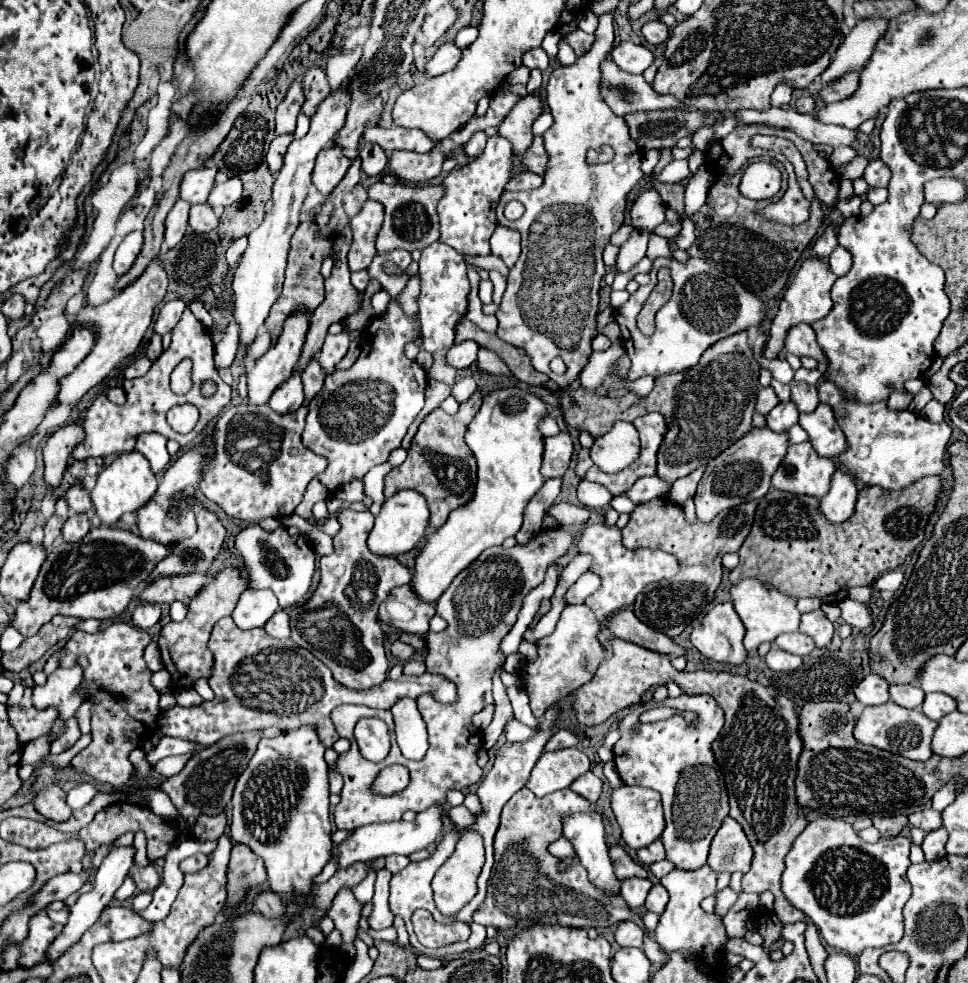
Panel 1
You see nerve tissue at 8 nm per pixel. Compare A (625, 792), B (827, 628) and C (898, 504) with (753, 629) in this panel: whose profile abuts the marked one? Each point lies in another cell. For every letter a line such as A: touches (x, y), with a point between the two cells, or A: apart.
A: apart
B: touches (798, 621)
C: touches (768, 583)

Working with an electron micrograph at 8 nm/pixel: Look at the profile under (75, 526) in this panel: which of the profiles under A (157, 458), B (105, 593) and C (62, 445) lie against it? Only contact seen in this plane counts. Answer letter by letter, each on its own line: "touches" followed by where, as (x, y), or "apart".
A: apart
B: touches (76, 541)
C: apart

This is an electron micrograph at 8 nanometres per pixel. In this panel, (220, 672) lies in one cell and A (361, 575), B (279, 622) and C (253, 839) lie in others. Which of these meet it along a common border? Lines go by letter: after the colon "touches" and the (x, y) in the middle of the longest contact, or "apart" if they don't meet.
A: touches (331, 670)
B: touches (271, 635)
C: touches (314, 728)

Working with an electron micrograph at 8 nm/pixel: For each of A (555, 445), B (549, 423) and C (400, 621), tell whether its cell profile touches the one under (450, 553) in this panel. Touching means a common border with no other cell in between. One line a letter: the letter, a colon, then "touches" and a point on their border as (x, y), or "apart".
A: touches (542, 460)
B: touches (539, 426)
C: touches (419, 598)

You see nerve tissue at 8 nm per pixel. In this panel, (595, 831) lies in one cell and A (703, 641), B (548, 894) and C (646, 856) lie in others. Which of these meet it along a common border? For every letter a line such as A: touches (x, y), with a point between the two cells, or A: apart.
A: apart
B: touches (592, 881)
C: apart

